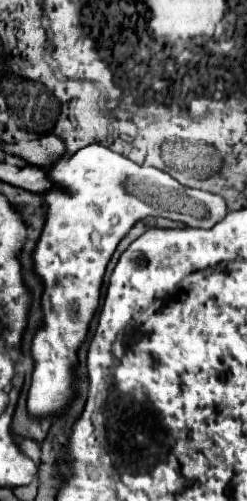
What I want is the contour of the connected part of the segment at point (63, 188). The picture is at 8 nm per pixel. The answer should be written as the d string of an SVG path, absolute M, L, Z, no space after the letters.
M99 143L73 155L59 155L47 167L47 179L53 181L53 187L39 193L47 207L45 225L31 255L33 271L43 283L43 323L31 341L33 377L27 393L27 411L33 421L43 421L49 413L59 415L79 395L77 353L99 305L107 263L131 227L145 217L167 217L189 227L209 229L227 215L223 197L183 187L169 173L139 167Z

